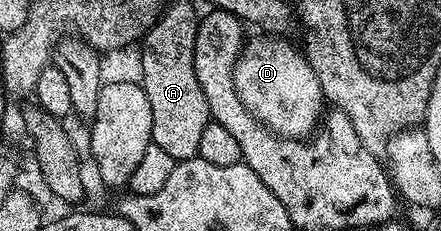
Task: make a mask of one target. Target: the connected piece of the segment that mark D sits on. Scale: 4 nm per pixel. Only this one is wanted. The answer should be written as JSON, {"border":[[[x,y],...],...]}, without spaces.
{"border":[[[267,37],[260,47],[255,47],[252,51],[251,48],[244,50],[235,65],[235,88],[245,107],[276,134],[286,135],[288,138],[305,137],[316,128],[324,112],[323,90],[318,77],[307,63],[306,54],[298,50],[295,52],[289,44],[275,38],[279,37]]]}

